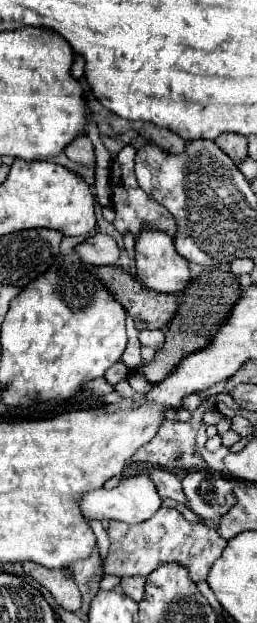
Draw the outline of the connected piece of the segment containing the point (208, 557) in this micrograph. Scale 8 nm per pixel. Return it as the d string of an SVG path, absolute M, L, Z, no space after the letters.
M161 507L149 521L143 521L139 525L111 521L107 533L111 545L103 561L103 573L117 577L127 577L127 575L147 577L155 567L167 561L177 561L177 563L185 563L191 579L199 583L207 579L211 563L223 553L223 547L227 545L227 541L217 535L215 527L207 523L189 523L177 509L167 509L167 507Z

